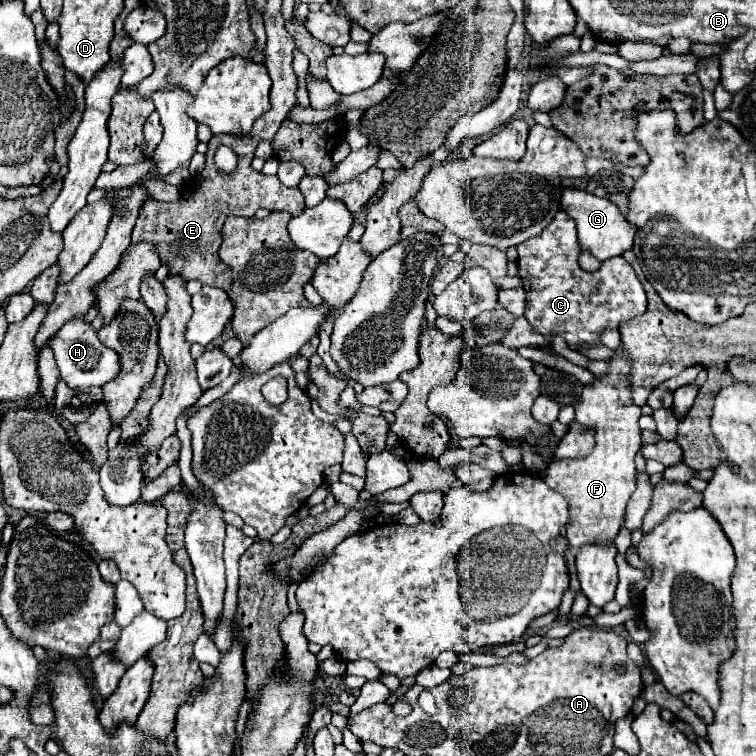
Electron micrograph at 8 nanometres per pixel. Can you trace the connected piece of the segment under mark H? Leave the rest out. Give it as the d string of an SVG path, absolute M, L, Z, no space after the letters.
M81 315L65 323L49 339L49 347L53 349L61 377L69 387L103 387L119 373L119 355L115 355L115 351L109 351L109 347L103 347L103 343L99 343L97 333L91 329L91 325L83 323Z

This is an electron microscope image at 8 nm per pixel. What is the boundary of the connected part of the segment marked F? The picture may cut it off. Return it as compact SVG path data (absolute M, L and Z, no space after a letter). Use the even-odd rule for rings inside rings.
M619 347L609 361L609 373L597 379L593 387L583 389L575 419L595 427L597 441L591 455L581 459L553 459L541 473L547 485L569 499L571 519L567 523L567 541L571 549L583 545L611 545L625 521L627 503L637 485L635 455L641 447L641 429L637 425L641 409L633 403L627 387L627 357Z

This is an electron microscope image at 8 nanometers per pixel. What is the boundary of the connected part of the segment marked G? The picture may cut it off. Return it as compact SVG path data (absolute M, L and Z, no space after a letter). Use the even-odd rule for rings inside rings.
M565 189L563 197L561 197L561 209L577 223L581 251L591 253L601 263L615 255L623 255L627 249L633 247L633 237L635 237L637 227L631 225L621 215L621 211L615 207L615 203L611 203L609 199L595 197L581 189Z

